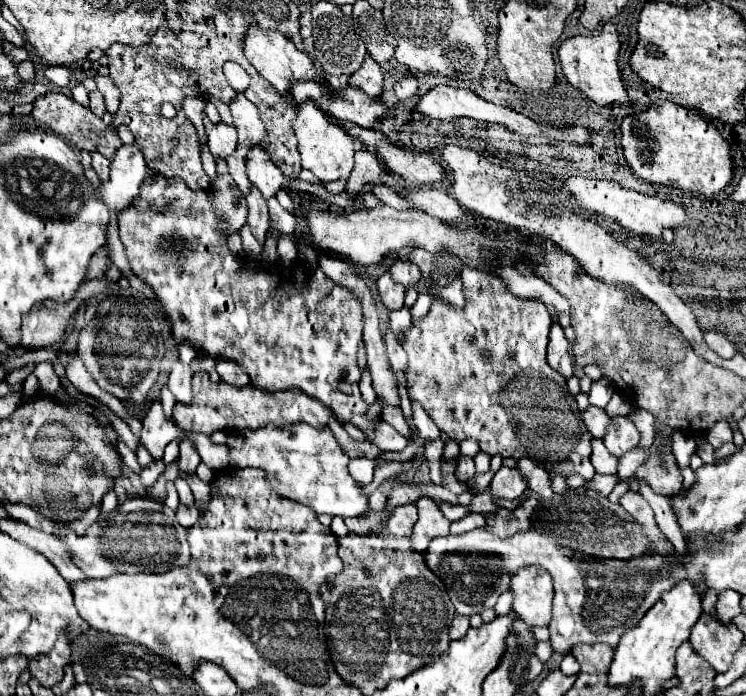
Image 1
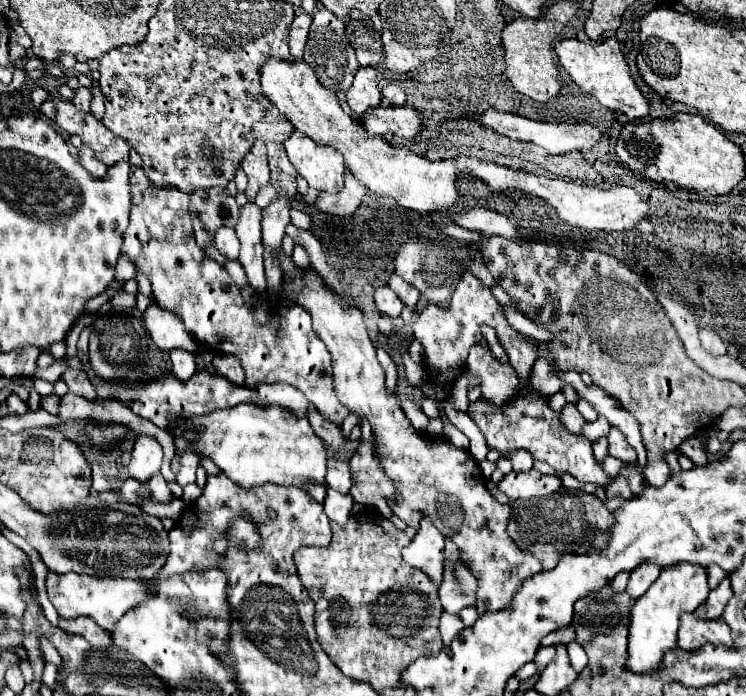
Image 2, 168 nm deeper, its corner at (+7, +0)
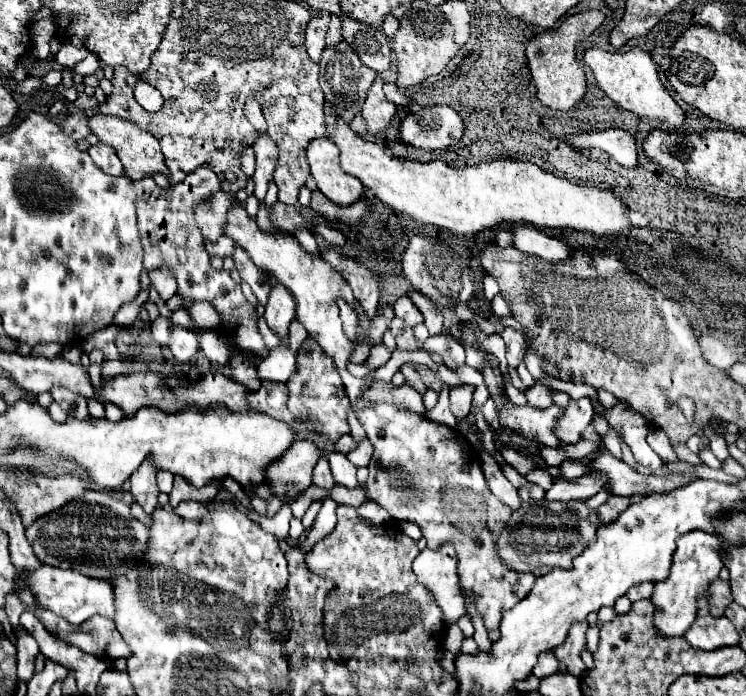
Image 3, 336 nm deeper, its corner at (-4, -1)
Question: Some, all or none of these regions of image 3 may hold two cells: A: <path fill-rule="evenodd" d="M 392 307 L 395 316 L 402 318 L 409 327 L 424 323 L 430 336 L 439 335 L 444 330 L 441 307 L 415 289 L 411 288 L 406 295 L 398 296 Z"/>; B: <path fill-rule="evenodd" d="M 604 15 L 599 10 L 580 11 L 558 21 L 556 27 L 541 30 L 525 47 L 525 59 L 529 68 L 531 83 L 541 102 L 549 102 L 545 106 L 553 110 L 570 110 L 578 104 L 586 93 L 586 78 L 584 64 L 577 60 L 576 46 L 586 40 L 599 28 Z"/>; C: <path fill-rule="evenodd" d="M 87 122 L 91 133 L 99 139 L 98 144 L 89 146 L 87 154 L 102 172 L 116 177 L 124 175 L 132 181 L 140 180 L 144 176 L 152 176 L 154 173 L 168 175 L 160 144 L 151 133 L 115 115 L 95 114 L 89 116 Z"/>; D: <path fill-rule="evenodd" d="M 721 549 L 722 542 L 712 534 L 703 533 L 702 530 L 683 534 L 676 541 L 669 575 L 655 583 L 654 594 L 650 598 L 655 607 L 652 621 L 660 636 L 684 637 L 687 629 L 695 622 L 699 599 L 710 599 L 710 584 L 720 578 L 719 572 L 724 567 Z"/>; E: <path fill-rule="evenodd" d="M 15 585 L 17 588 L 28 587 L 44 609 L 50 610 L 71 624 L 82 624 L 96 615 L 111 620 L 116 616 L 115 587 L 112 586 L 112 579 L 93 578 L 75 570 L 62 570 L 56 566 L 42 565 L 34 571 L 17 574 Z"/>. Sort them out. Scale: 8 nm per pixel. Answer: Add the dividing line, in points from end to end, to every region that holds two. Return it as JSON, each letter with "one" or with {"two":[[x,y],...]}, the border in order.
{"A":{"two":[[407,293],[412,303],[422,315],[424,322]]},"B":"one","C":{"two":[[99,141],[108,144],[114,150],[124,174]]},"D":"one","E":"one"}

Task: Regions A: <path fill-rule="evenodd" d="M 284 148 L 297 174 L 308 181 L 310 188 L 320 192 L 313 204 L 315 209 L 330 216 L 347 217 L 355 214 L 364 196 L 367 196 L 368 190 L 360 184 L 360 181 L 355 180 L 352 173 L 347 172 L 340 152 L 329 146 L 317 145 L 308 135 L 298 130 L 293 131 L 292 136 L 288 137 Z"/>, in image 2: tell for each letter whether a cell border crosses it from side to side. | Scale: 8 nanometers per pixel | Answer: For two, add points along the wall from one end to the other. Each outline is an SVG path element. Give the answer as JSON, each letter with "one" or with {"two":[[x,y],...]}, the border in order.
{"A":{"two":[[346,171],[343,177],[343,186],[338,192],[320,192]]}}

